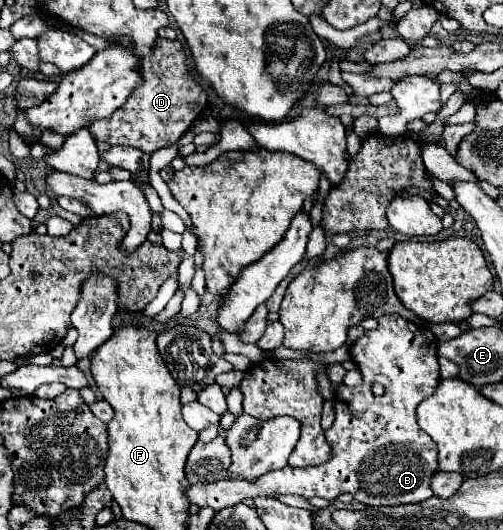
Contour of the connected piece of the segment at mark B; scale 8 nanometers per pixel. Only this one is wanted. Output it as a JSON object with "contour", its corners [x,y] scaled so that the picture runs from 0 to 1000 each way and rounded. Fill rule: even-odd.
{"contour":[[[759,594],[751,598],[751,621],[728,625],[720,636],[712,636],[696,651],[696,674],[704,677],[716,708],[720,708],[720,726],[716,730],[672,730],[668,749],[664,749],[664,798],[648,813],[648,832],[660,847],[660,858],[648,874],[624,877],[624,881],[561,881],[549,889],[533,889],[521,900],[513,900],[505,911],[493,908],[465,908],[465,904],[441,904],[425,911],[390,911],[370,926],[370,938],[382,953],[394,957],[421,957],[425,964],[481,949],[489,938],[545,938],[545,934],[565,934],[565,930],[584,930],[600,934],[608,942],[616,938],[644,938],[652,945],[668,942],[680,930],[696,930],[708,945],[740,957],[755,953],[807,953],[807,949],[839,949],[847,945],[855,930],[855,900],[867,892],[871,881],[871,851],[863,847],[863,832],[847,817],[835,813],[827,798],[827,768],[851,753],[871,726],[871,636],[851,617],[823,613],[795,594]],[[740,723],[759,723],[767,730],[767,742],[759,749],[740,745],[736,726]]]}

